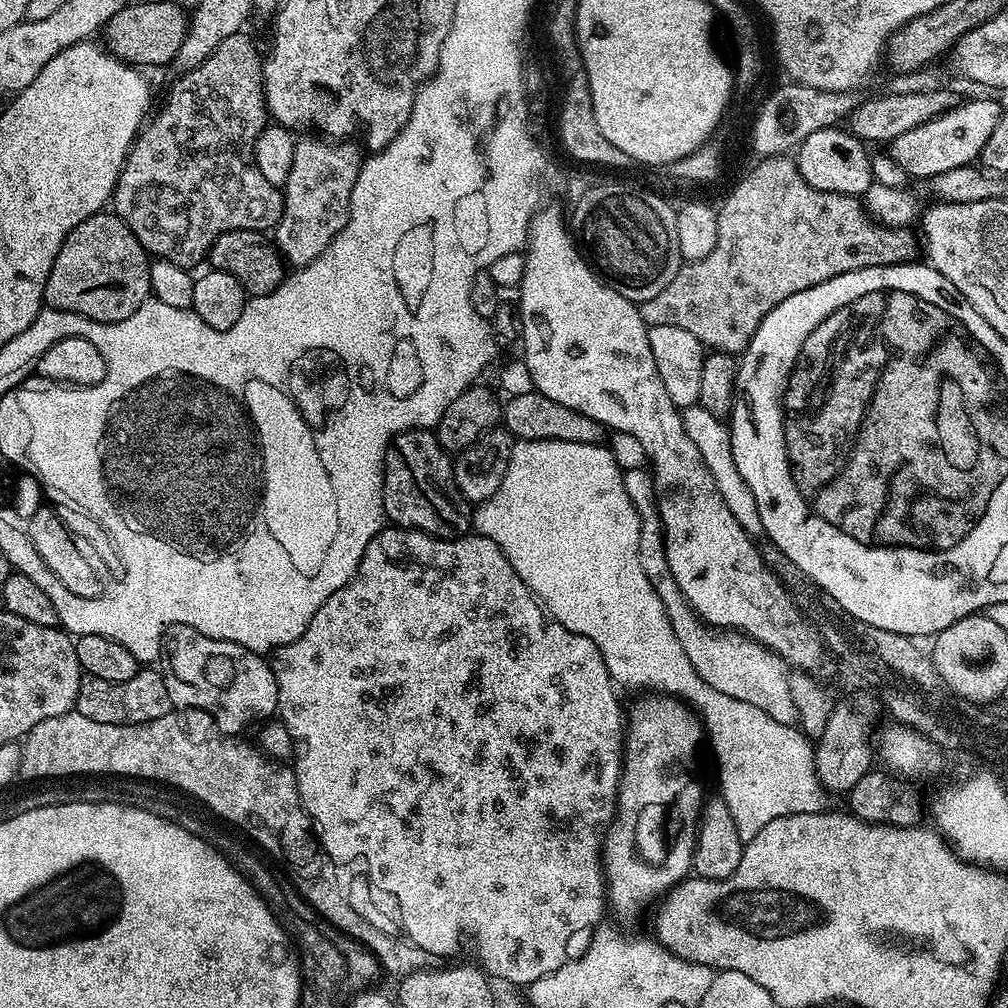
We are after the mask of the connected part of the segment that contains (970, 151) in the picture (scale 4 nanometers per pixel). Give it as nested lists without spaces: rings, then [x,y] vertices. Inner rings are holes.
[[[968,100],[957,103],[955,108],[944,112],[930,122],[922,122],[922,126],[914,126],[914,130],[906,130],[906,134],[898,134],[898,138],[890,141],[890,154],[902,170],[906,170],[909,177],[924,176],[931,178],[938,174],[946,174],[946,170],[969,167],[973,162],[979,161],[980,152],[990,142],[990,134],[994,134],[994,126],[998,126],[1002,115],[1000,104],[996,100]]]

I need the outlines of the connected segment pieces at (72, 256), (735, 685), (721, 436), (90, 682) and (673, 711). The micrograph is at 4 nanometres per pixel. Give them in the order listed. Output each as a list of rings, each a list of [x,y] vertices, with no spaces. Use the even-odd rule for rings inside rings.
[[[101,210],[86,221],[80,222],[67,235],[66,241],[59,250],[58,258],[51,267],[44,291],[44,304],[49,308],[62,310],[68,313],[78,313],[80,316],[90,317],[91,320],[103,324],[118,324],[134,314],[134,310],[149,299],[151,288],[149,286],[150,257],[145,249],[134,237],[133,232],[115,214]]]
[[[644,468],[626,469],[624,485],[626,494],[640,519],[640,541],[638,557],[646,578],[658,592],[670,623],[674,626],[674,634],[678,642],[682,642],[682,650],[686,650],[686,658],[690,658],[690,666],[698,670],[698,674],[714,690],[722,694],[730,694],[730,698],[739,698],[741,702],[750,702],[750,706],[758,706],[758,710],[766,710],[774,722],[782,722],[789,726],[798,721],[798,709],[790,694],[790,666],[777,653],[771,652],[757,640],[735,630],[717,630],[704,623],[696,611],[686,602],[682,590],[678,590],[678,582],[670,574],[670,566],[664,553],[664,528],[660,524],[660,511],[656,508],[656,488],[652,484],[652,476]]]
[[[699,404],[692,405],[681,411],[683,426],[686,427],[686,434],[694,441],[694,446],[701,451],[702,460],[706,462],[707,469],[717,483],[718,492],[722,500],[726,502],[730,512],[737,519],[738,524],[746,530],[748,536],[753,538],[761,537],[764,533],[764,523],[761,522],[761,514],[757,504],[754,502],[754,494],[742,478],[738,471],[738,466],[734,466],[734,454],[732,436],[725,421]]]
[[[148,666],[137,670],[130,682],[106,682],[103,678],[81,675],[78,686],[78,698],[75,711],[86,714],[93,722],[107,724],[145,724],[154,718],[162,718],[173,711],[170,702],[170,690],[166,690],[166,682],[155,667]]]
[[[644,694],[640,701],[633,706],[632,712],[626,716],[626,735],[624,738],[624,763],[620,770],[620,795],[616,798],[616,814],[612,818],[612,823],[607,825],[604,833],[604,842],[602,845],[602,867],[604,869],[604,879],[606,881],[606,900],[620,916],[636,916],[643,910],[644,906],[652,899],[663,897],[672,891],[681,880],[685,879],[692,872],[692,859],[696,849],[696,829],[700,826],[700,813],[706,803],[704,788],[700,785],[700,780],[692,776],[688,769],[688,764],[696,760],[696,751],[700,748],[700,740],[705,739],[706,733],[701,725],[700,717],[683,699],[667,694]]]

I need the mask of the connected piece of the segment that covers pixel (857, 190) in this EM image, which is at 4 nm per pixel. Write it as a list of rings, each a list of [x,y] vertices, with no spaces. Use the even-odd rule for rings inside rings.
[[[840,126],[814,130],[814,134],[810,134],[810,138],[806,138],[800,143],[794,159],[802,178],[806,182],[810,182],[810,186],[814,186],[814,190],[826,190],[834,194],[846,194],[860,198],[874,182],[870,152],[865,141],[858,139]]]

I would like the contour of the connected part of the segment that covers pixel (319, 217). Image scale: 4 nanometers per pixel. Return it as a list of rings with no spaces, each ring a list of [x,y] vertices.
[[[312,134],[305,136],[308,136],[305,140],[296,141],[294,166],[290,166],[290,178],[286,178],[282,186],[282,218],[274,229],[275,246],[293,269],[305,268],[314,262],[314,258],[318,258],[347,226],[350,194],[362,163],[361,149],[356,149],[352,142],[329,142]]]

